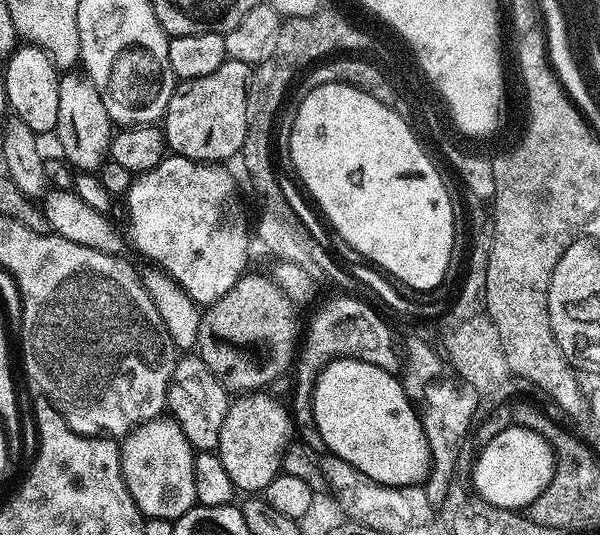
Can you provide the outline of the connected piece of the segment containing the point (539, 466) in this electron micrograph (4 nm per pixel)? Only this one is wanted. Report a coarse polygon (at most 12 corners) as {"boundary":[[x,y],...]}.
{"boundary":[[506,425],[476,454],[472,490],[516,509],[547,489],[552,445]]}

